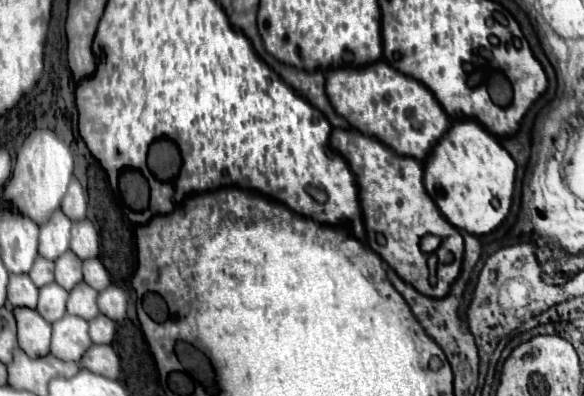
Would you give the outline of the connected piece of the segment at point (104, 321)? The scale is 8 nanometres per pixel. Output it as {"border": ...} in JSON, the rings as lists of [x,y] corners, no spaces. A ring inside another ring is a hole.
{"border":[[[98,314],[96,318],[92,318],[88,322],[88,326],[90,326],[88,332],[90,332],[92,342],[110,344],[112,338],[114,338],[114,334],[116,334],[116,324],[108,316],[104,316],[104,314]]]}

